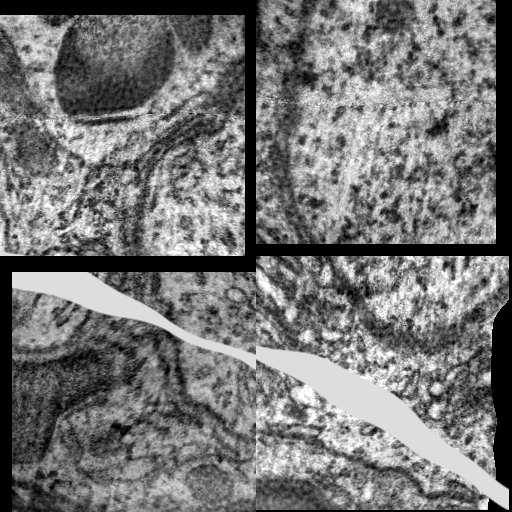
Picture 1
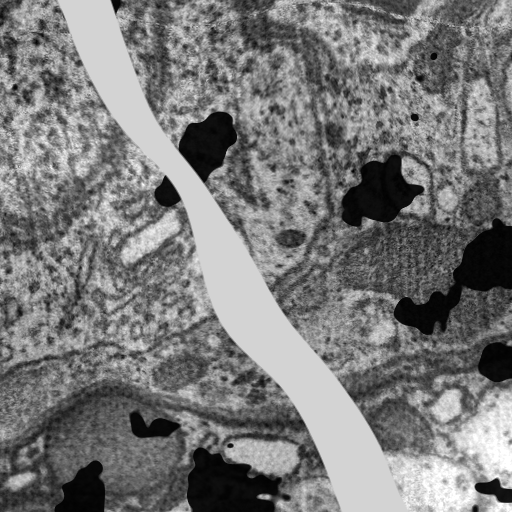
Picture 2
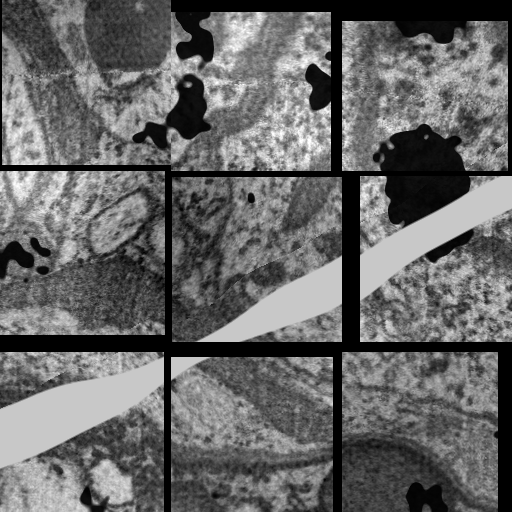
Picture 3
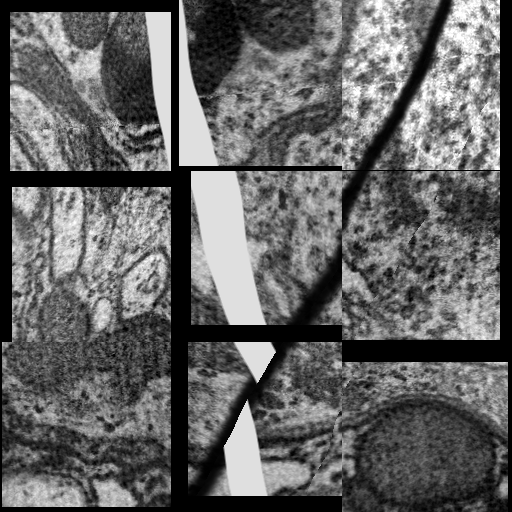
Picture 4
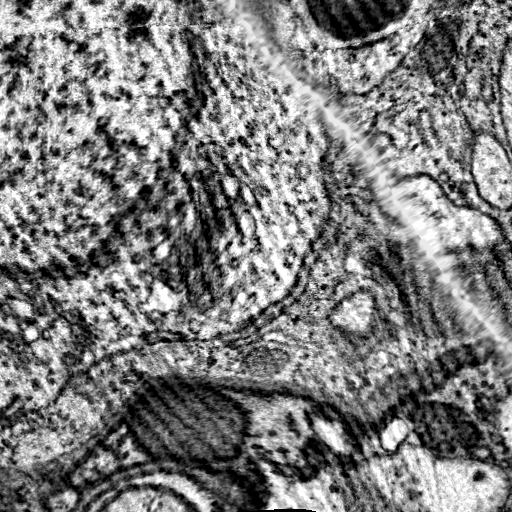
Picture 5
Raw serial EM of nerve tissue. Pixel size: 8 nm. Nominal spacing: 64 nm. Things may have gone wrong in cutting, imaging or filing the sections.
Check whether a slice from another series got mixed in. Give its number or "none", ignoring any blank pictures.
none

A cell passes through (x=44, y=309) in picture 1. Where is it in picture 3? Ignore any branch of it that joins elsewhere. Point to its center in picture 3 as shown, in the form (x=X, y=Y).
(x=114, y=229)

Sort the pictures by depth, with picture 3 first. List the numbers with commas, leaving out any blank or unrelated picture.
3, 4, 2, 1, 5

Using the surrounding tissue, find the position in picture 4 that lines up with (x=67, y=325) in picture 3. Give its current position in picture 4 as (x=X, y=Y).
(x=109, y=380)

